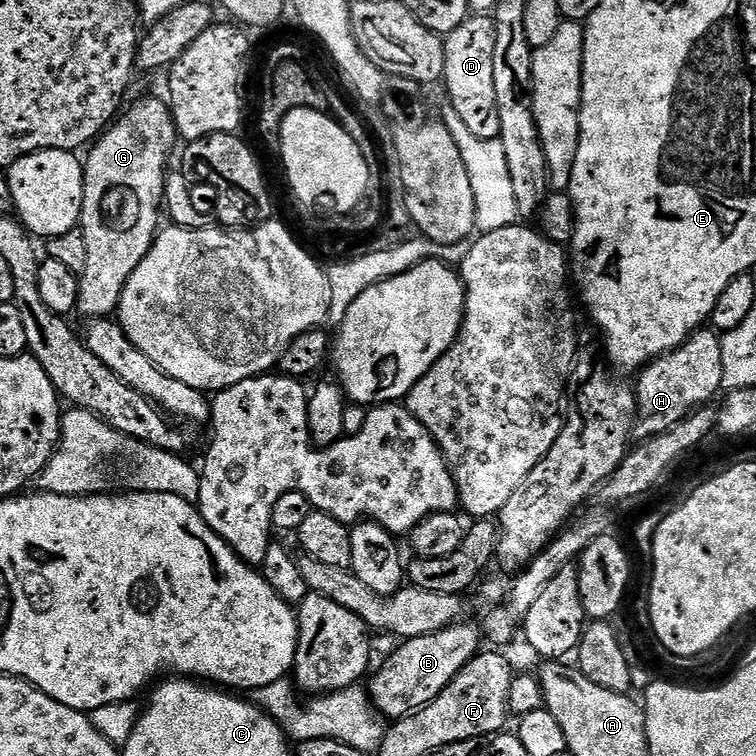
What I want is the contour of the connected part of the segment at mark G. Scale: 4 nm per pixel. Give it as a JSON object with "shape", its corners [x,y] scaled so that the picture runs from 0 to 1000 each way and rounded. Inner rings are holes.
{"shape":[[[216,131],[212,132],[185,132],[175,139],[171,136],[115,197],[116,212],[114,206],[110,213],[111,255],[103,300],[114,315],[114,353],[103,361],[106,377],[101,413],[111,417],[112,425],[116,426],[147,419],[157,409],[161,384],[172,362],[183,357],[188,341],[193,341],[193,336],[201,329],[209,303],[213,300],[217,241],[220,224],[224,221],[222,205],[228,201],[228,189],[234,189],[235,181],[233,164],[228,159],[228,144]],[[164,258],[175,259],[180,270],[167,271],[160,278],[159,286],[143,286],[143,259]]]}

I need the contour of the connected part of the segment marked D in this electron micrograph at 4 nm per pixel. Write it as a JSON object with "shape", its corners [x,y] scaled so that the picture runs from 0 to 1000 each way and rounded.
{"shape":[[[624,19],[587,56],[587,103],[585,116],[606,155],[627,181],[661,184],[659,135],[653,126],[653,56],[656,28],[646,19]]]}

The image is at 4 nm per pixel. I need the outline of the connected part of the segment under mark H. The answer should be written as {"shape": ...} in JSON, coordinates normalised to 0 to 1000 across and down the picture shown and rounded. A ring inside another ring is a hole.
{"shape":[[[927,431],[898,455],[892,463],[877,471],[858,476],[845,488],[841,516],[841,563],[839,577],[843,583],[862,582],[888,571],[897,558],[915,549],[922,540],[943,533],[947,522],[954,522],[958,513],[955,489],[954,440],[937,431]]]}

